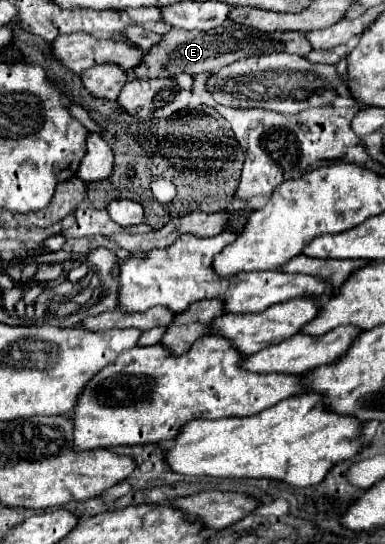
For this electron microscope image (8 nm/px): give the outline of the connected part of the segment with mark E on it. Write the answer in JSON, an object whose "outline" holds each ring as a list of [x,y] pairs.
{"outline":[[[223,23],[217,29],[209,29],[209,31],[183,31],[183,29],[171,29],[169,33],[165,33],[161,37],[161,41],[157,45],[153,45],[149,51],[145,51],[141,63],[133,69],[137,79],[151,79],[151,77],[177,77],[181,73],[187,73],[191,77],[199,75],[199,73],[207,73],[207,71],[219,71],[221,67],[237,61],[237,59],[245,59],[245,57],[253,57],[253,55],[263,55],[263,53],[271,53],[271,51],[283,51],[283,53],[293,53],[293,55],[307,55],[311,51],[309,41],[301,35],[301,33],[259,33],[259,31],[249,31],[249,27],[237,27],[237,23]]]}

